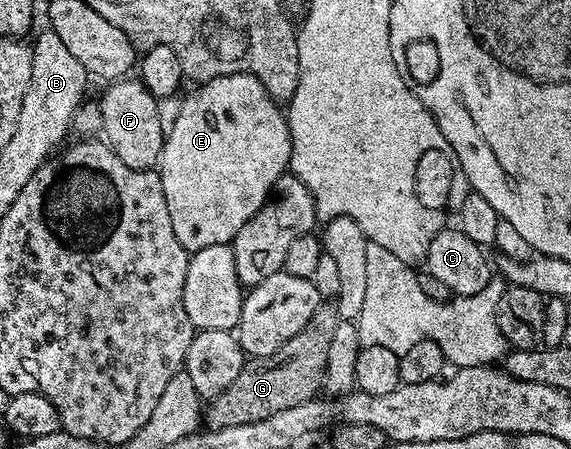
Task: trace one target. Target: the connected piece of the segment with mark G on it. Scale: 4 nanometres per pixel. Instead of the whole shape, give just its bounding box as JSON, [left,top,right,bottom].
[206,304,338,430]

